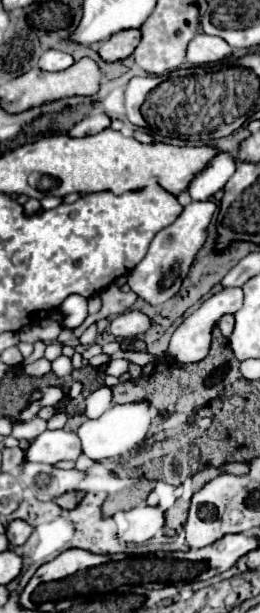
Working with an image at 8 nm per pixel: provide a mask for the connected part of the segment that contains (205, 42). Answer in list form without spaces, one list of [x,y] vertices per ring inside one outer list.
[[[198,33],[188,45],[186,61],[192,63],[192,65],[204,65],[204,63],[222,61],[230,55],[232,55],[232,47],[222,37]]]

